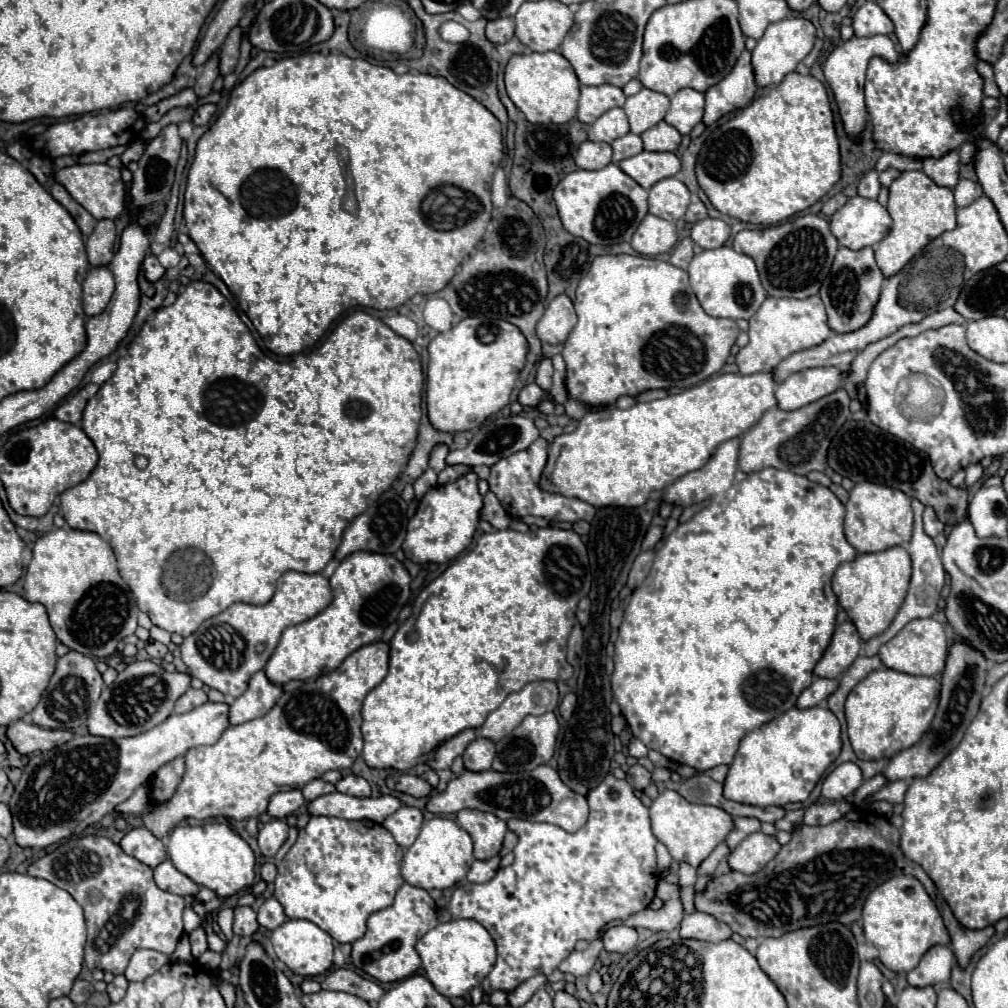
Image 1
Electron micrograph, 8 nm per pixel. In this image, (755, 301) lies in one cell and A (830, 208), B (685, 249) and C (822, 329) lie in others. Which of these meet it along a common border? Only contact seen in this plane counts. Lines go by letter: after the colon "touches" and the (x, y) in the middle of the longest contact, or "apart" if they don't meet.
A: apart
B: touches (691, 259)
C: touches (758, 308)

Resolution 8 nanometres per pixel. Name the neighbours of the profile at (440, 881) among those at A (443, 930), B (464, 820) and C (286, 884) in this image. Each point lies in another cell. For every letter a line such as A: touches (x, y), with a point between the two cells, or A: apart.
A: apart
B: touches (466, 833)
C: touches (400, 866)

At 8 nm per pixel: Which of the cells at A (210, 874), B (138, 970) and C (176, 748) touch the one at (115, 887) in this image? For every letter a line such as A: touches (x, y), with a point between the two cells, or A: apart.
A: apart
B: touches (144, 948)
C: touches (70, 836)

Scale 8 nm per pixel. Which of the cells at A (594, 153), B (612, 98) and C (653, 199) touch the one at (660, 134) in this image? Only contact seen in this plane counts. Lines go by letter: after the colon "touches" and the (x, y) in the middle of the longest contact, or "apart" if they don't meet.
A: apart
B: apart
C: apart

